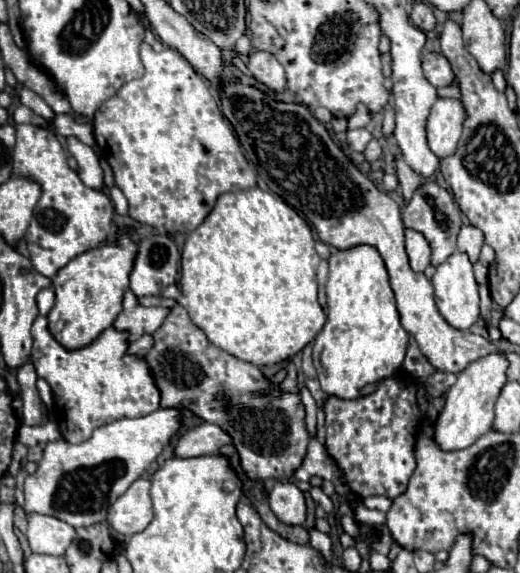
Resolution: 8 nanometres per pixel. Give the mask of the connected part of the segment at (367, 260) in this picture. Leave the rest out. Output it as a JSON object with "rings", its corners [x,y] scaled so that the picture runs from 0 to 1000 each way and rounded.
{"rings":[[[717,429],[652,436],[633,450],[629,562],[602,593],[602,635],[629,691],[675,698],[706,670],[760,656],[779,625],[787,583],[767,562],[740,457]]]}

